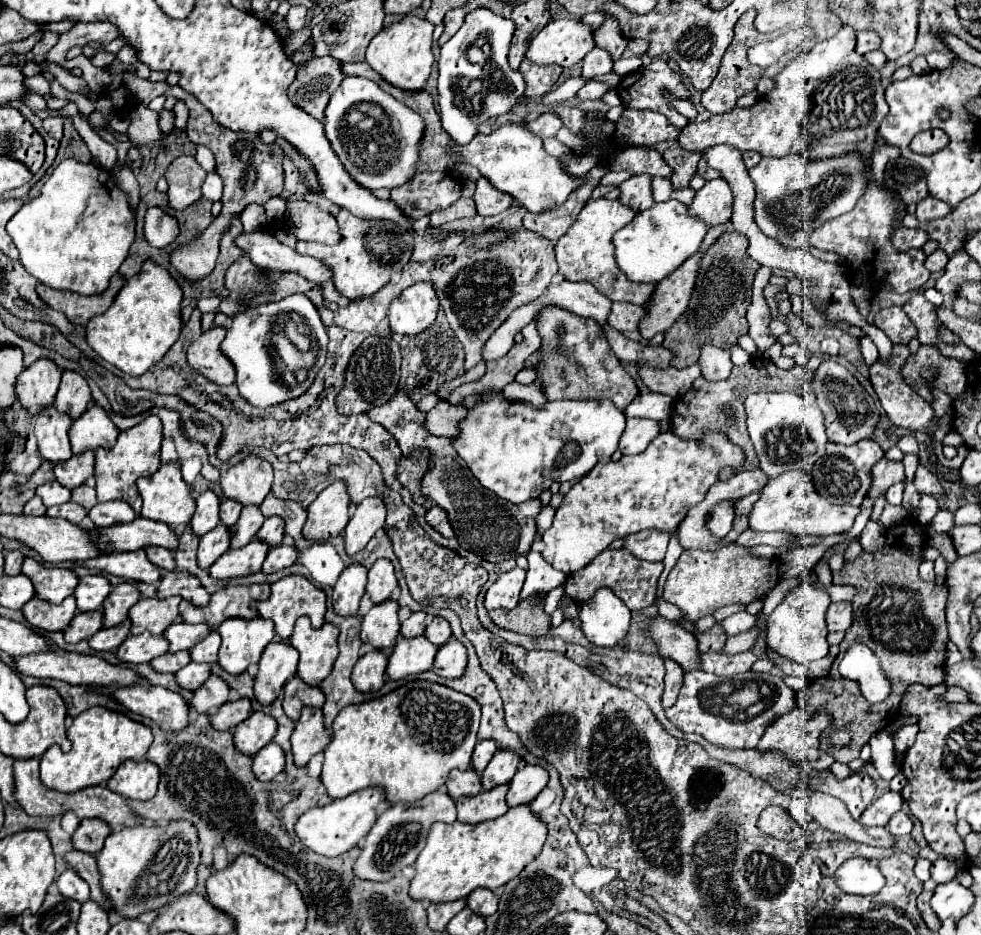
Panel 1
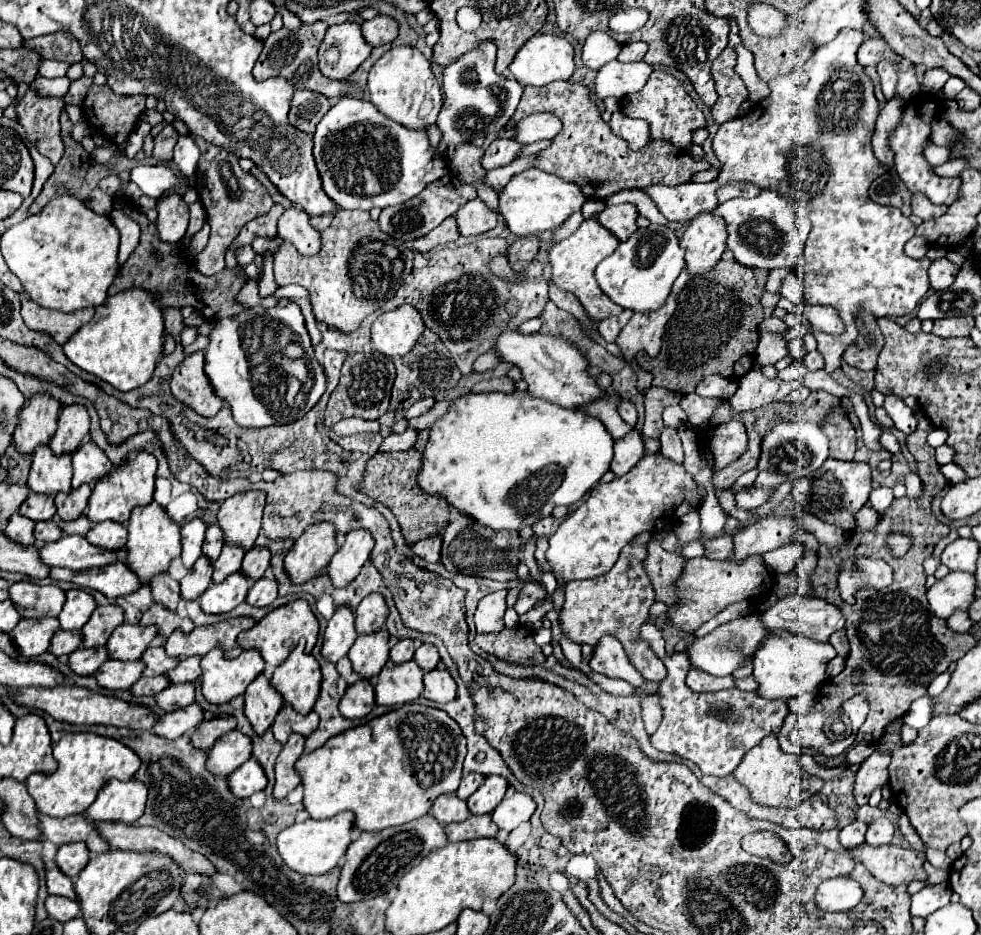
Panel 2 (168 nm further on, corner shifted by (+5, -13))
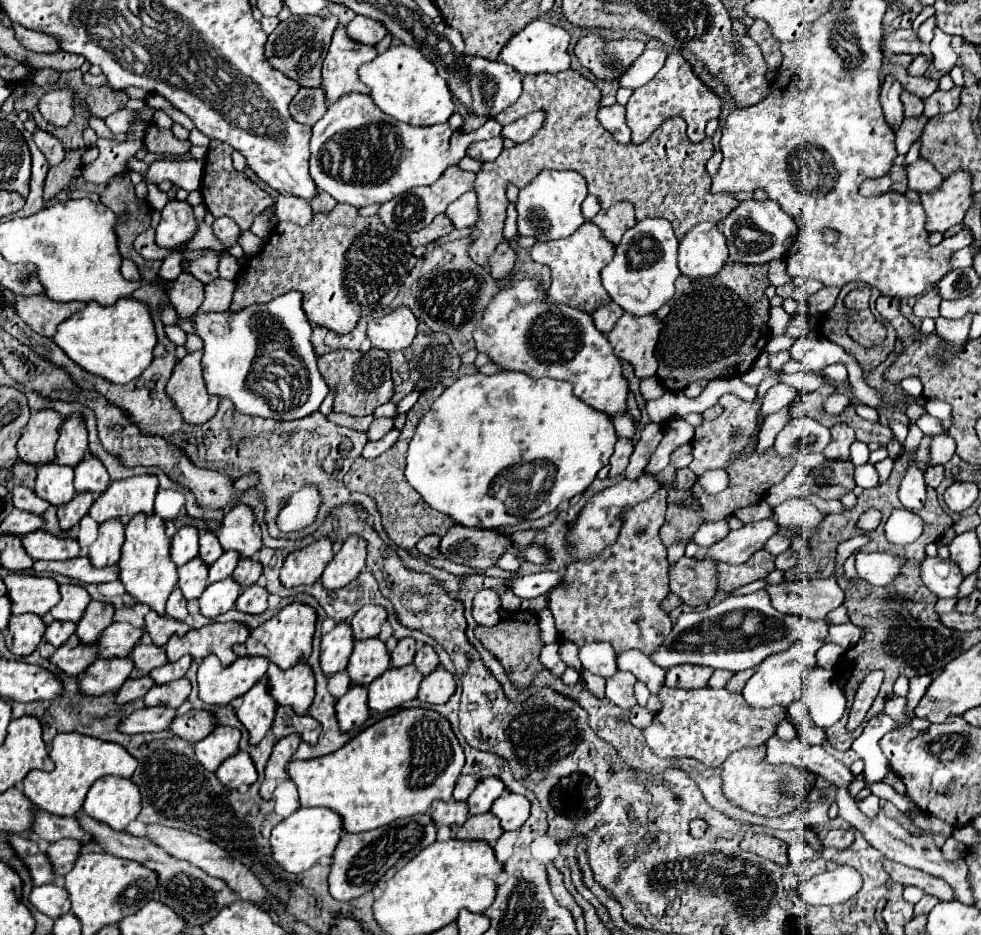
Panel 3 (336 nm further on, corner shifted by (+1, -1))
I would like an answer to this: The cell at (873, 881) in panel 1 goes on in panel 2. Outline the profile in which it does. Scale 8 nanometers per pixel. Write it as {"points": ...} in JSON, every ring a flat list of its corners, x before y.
{"points":[[837,876,823,881,815,900,825,912,847,912,863,900,863,888,851,876]]}

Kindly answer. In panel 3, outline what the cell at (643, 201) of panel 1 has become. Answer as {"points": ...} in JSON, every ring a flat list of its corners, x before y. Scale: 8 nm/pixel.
{"points":[[619,202,613,204,609,210,601,210,593,220,595,226,601,228,603,236,617,246,625,234,625,230,635,226,635,214,633,214,633,206,629,202]]}

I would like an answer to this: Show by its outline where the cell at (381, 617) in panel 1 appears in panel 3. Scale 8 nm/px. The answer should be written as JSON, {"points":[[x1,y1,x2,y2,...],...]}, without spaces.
{"points":[[369,638,365,642,355,642,353,654,349,658,347,674,351,684,369,686,377,676,389,668,389,654,385,644,379,638]]}

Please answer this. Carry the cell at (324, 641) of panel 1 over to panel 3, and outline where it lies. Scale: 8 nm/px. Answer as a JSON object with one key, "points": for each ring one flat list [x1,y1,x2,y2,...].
{"points":[[269,664,267,684,277,706,291,706,297,714,307,714,315,690,315,678,307,664,297,664,287,672,277,670,277,666]]}

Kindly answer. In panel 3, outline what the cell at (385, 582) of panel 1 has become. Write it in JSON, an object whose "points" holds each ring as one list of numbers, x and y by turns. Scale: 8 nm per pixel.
{"points":[[363,606,351,620,351,630,355,640,375,638,381,632,381,624,387,620,387,614,381,606]]}

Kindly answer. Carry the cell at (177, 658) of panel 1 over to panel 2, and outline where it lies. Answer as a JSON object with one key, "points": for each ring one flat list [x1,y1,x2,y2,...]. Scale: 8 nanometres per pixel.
{"points":[[143,676,141,680,137,680,135,684,133,684,133,694,137,694,137,696,143,696,143,694,159,694,161,690,165,690,167,686,169,686,171,682,169,682,169,678,167,676,153,676,153,678,147,678,147,676]]}

